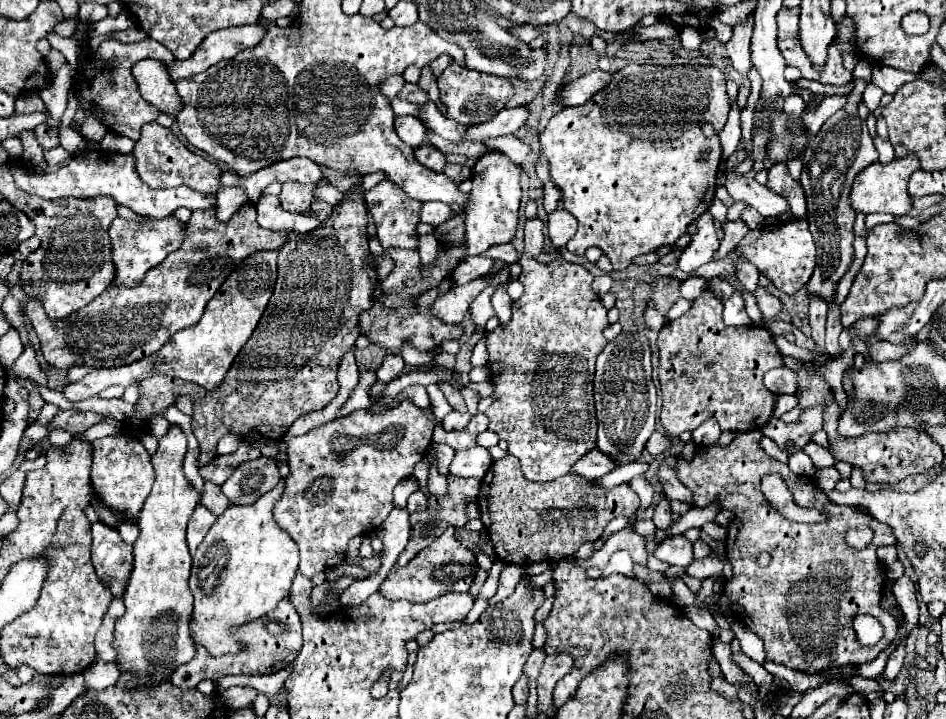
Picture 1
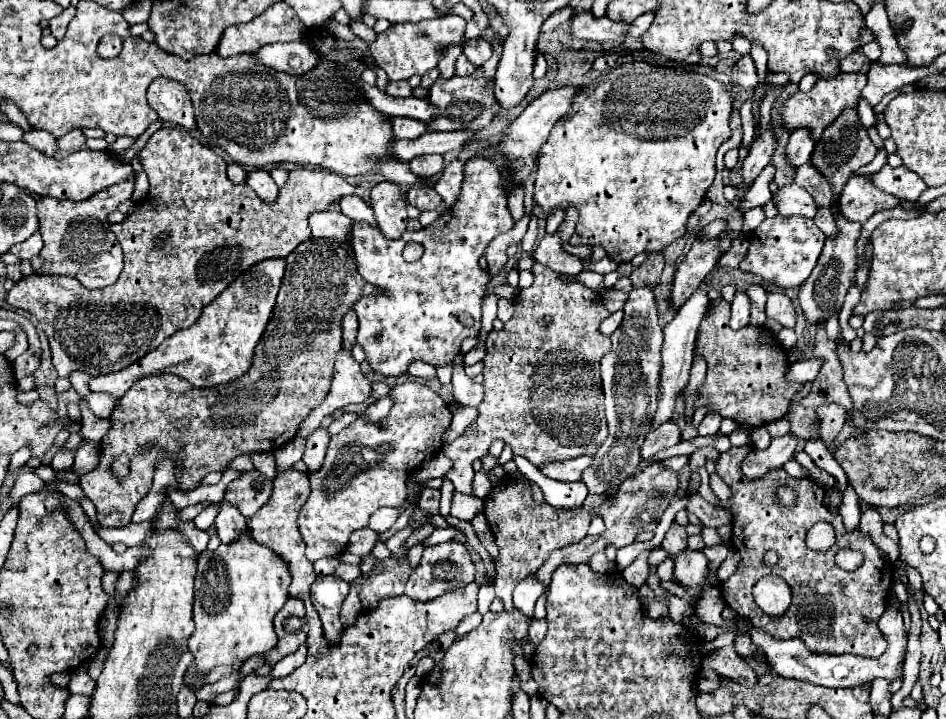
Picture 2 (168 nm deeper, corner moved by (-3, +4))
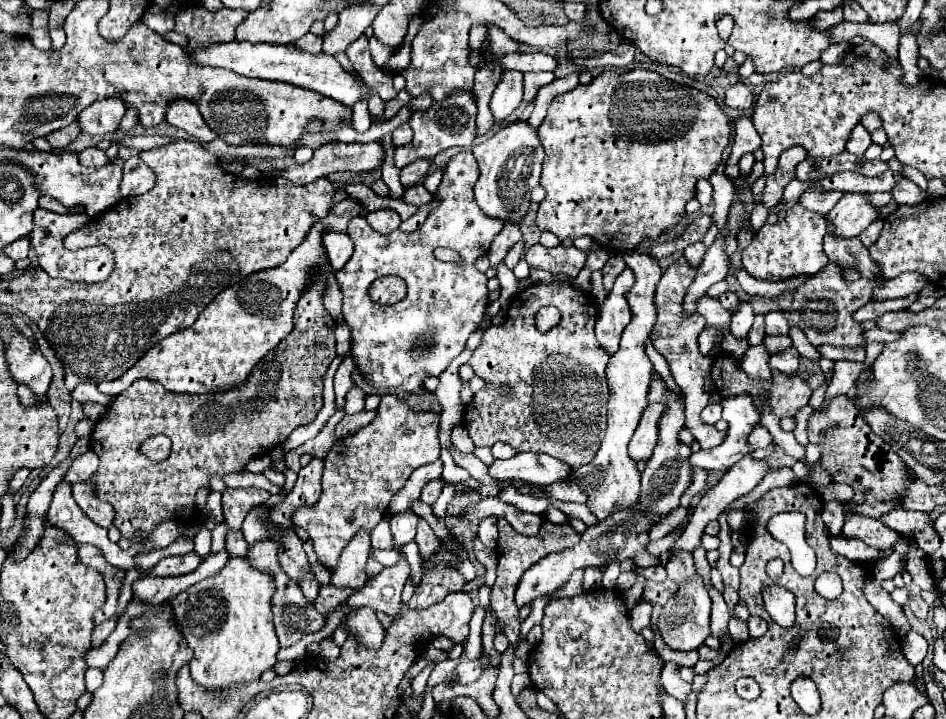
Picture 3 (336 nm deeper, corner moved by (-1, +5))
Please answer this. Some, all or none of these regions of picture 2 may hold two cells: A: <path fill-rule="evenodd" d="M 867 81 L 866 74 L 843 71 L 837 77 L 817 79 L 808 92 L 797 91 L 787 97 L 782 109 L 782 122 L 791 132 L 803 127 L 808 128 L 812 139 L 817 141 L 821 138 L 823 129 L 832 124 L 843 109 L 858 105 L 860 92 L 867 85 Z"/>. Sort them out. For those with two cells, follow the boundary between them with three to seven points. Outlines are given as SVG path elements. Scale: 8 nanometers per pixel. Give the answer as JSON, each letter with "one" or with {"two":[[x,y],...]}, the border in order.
{"A":"one"}

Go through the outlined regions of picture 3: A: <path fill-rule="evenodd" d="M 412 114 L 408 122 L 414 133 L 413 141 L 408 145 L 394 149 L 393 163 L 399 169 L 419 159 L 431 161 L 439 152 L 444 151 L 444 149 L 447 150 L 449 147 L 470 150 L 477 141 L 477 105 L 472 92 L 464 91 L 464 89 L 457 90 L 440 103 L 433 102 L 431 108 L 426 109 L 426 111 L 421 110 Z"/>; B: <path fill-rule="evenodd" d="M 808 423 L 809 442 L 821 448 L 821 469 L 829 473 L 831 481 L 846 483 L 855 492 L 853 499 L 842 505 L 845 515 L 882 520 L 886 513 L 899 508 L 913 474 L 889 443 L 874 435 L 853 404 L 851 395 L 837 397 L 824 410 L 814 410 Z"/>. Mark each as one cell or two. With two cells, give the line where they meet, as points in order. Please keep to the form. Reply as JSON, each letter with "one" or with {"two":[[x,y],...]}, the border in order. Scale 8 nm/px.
{"A":"one","B":"one"}

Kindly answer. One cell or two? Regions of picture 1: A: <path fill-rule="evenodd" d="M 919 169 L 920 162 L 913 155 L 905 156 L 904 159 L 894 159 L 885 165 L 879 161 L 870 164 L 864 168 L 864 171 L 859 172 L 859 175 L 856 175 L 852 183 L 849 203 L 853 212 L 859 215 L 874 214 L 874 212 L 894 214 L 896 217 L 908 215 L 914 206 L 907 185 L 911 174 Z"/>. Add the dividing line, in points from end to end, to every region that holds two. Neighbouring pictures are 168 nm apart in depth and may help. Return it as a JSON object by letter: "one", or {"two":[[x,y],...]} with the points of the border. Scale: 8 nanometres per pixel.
{"A":"one"}

